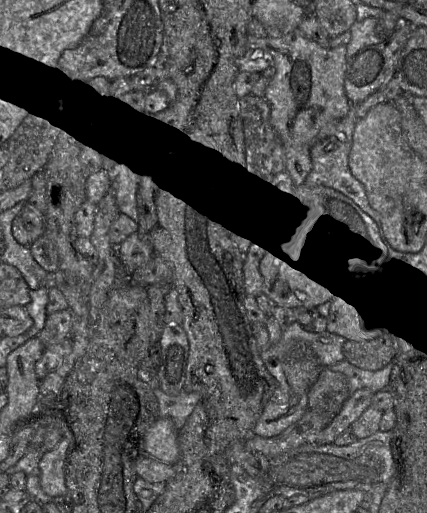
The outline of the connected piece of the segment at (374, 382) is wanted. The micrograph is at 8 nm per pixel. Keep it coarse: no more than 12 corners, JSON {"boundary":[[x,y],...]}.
{"boundary":[[344,359],[330,367],[346,376],[351,393],[390,385],[397,359],[363,369]]}

